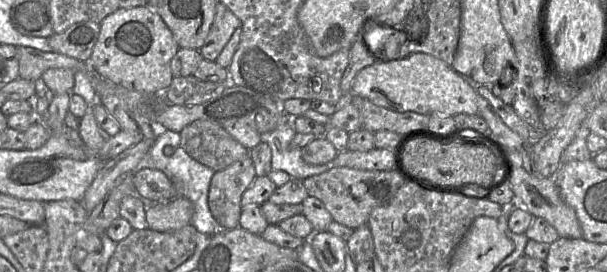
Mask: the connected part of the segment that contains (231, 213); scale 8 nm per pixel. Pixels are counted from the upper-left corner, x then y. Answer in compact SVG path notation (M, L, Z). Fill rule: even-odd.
M250 156L215 172L209 187L208 206L221 230L239 227L242 195L256 177Z

